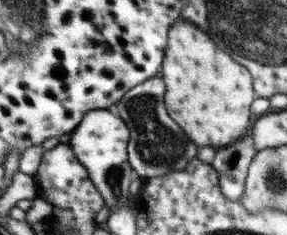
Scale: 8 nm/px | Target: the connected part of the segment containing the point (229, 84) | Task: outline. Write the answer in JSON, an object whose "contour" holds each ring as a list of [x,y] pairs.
{"contour":[[[182,18],[175,24],[171,48],[167,48],[167,68],[163,68],[161,78],[167,80],[167,108],[171,108],[171,116],[187,128],[187,136],[196,145],[221,149],[237,142],[252,126],[249,106],[255,93],[249,70],[237,64],[190,20]]]}

